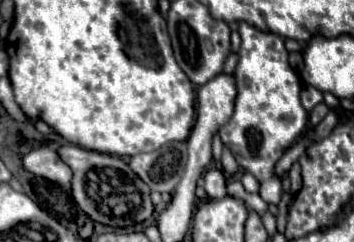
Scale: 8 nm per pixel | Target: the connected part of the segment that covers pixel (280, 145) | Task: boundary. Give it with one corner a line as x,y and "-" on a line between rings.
247,22
239,24
239,34
243,40
235,68
239,94
235,100
235,114
229,124
219,130
219,136
223,144
233,152
237,164
257,176
261,182
261,198
265,198
269,204
277,204
281,200
283,188
281,180
273,176
275,162
283,156
291,142
305,132
309,118
309,112
301,106
299,100
303,82
287,62
289,54
281,36
257,30

